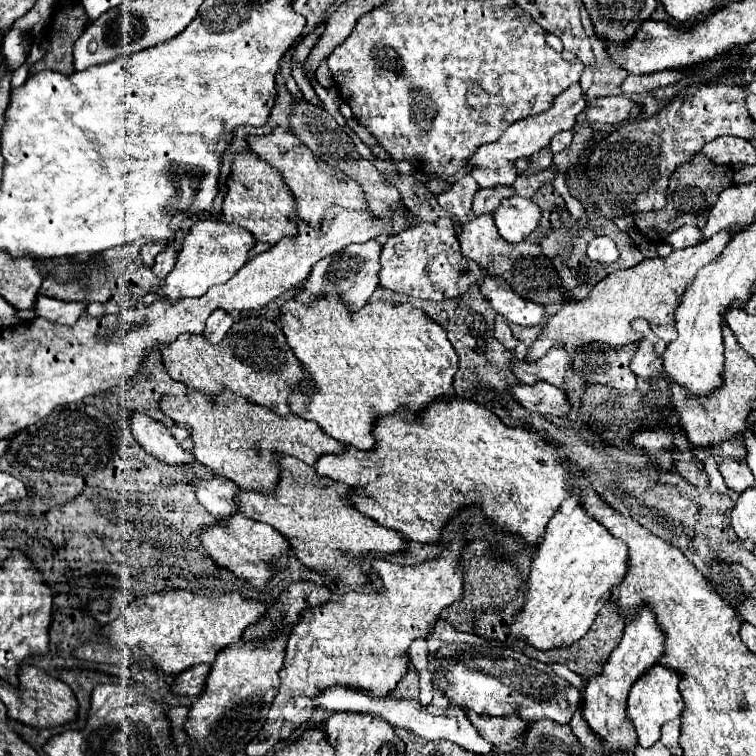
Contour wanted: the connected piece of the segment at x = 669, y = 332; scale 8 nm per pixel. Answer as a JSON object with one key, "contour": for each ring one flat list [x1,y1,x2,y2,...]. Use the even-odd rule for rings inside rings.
{"contour":[[718,232,710,240,698,242,686,250,678,250,666,258,644,258,640,264,616,270,600,280,584,300,576,300,566,304,538,334,538,340,528,348,528,360,534,362,542,358,552,346,576,348,588,342,604,342,610,346,624,346,638,342,640,336,632,332,630,322,638,316,646,318,652,324,652,330,664,342,672,342,676,338,674,330,674,310,680,304,680,298,686,286,696,278,698,270,710,260,718,258,718,254,730,242,728,232]]}

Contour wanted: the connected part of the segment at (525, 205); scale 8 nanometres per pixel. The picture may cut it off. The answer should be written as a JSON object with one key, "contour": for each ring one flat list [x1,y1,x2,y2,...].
{"contour":[[510,196,500,202,500,206,494,210,492,216,498,234,506,242,520,242,538,226,540,208,528,198]]}

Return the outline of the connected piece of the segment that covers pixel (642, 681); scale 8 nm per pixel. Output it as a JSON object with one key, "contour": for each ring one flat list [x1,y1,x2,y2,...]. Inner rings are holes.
{"contour":[[658,662,634,682,630,696,628,696,628,718,632,720,636,734,638,734,638,742,642,742,644,748,652,746,660,738,660,728,664,722,680,718,684,710,684,700,678,692,678,684,680,684,678,672]]}

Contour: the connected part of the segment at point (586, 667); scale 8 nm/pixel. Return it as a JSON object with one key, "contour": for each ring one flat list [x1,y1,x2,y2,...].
{"contour":[[608,602,600,612,598,618,594,620,594,626,590,626,590,634,586,634,586,638,580,638,578,642,574,642,574,646,566,646,566,650,548,650,548,652,540,652,540,650,528,650,528,656,540,662,560,662,564,666,568,666,570,670,574,670,576,674,590,678,594,674,598,674,598,670,602,670,606,658,610,656,610,652,618,646,620,638,622,638,622,630,624,630,624,616,620,612,620,606,616,602]]}

